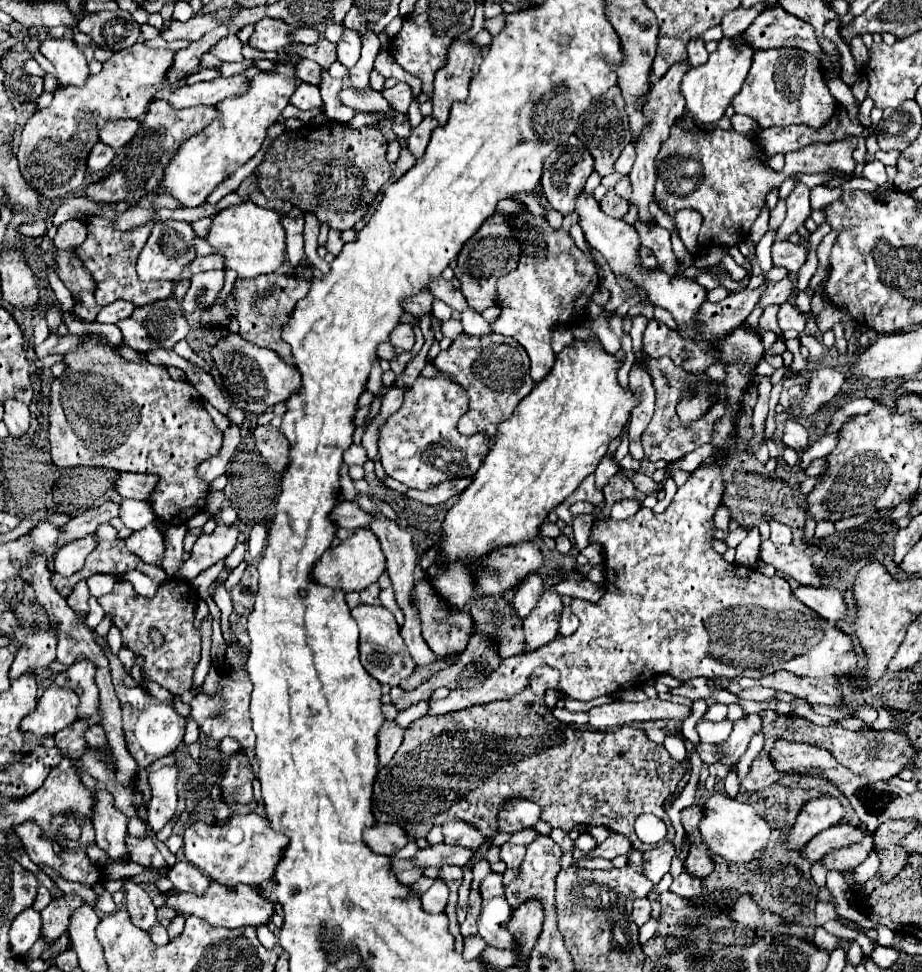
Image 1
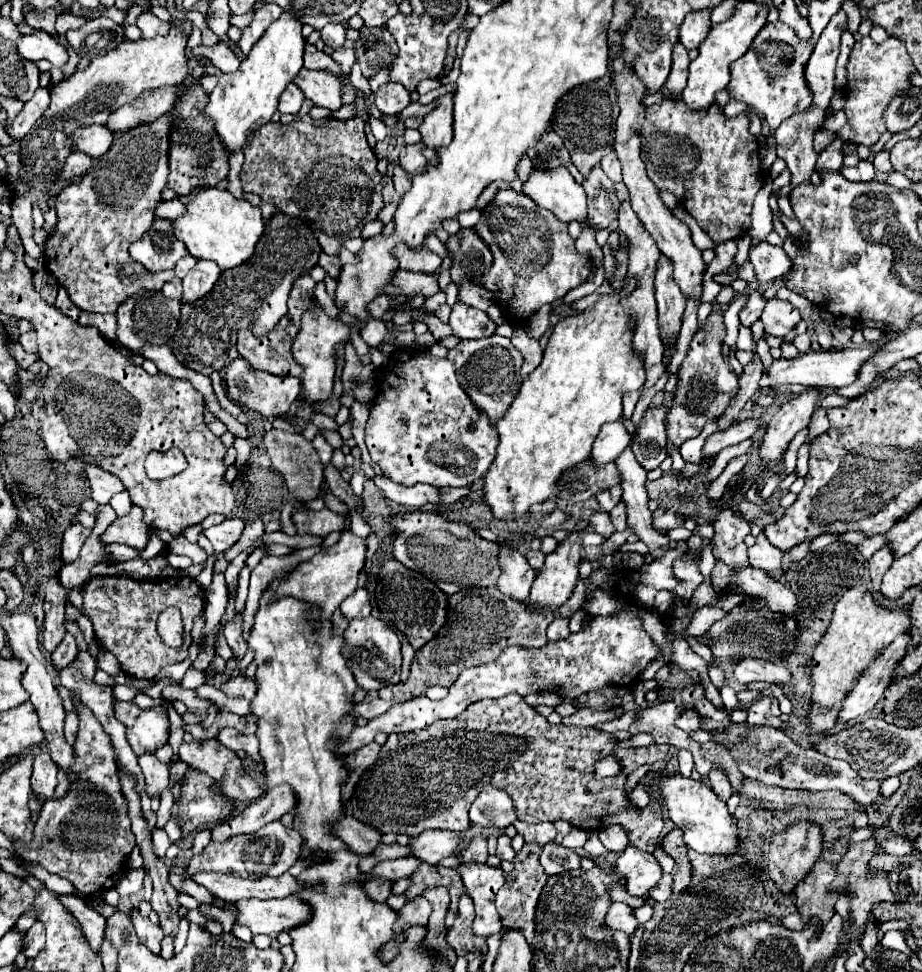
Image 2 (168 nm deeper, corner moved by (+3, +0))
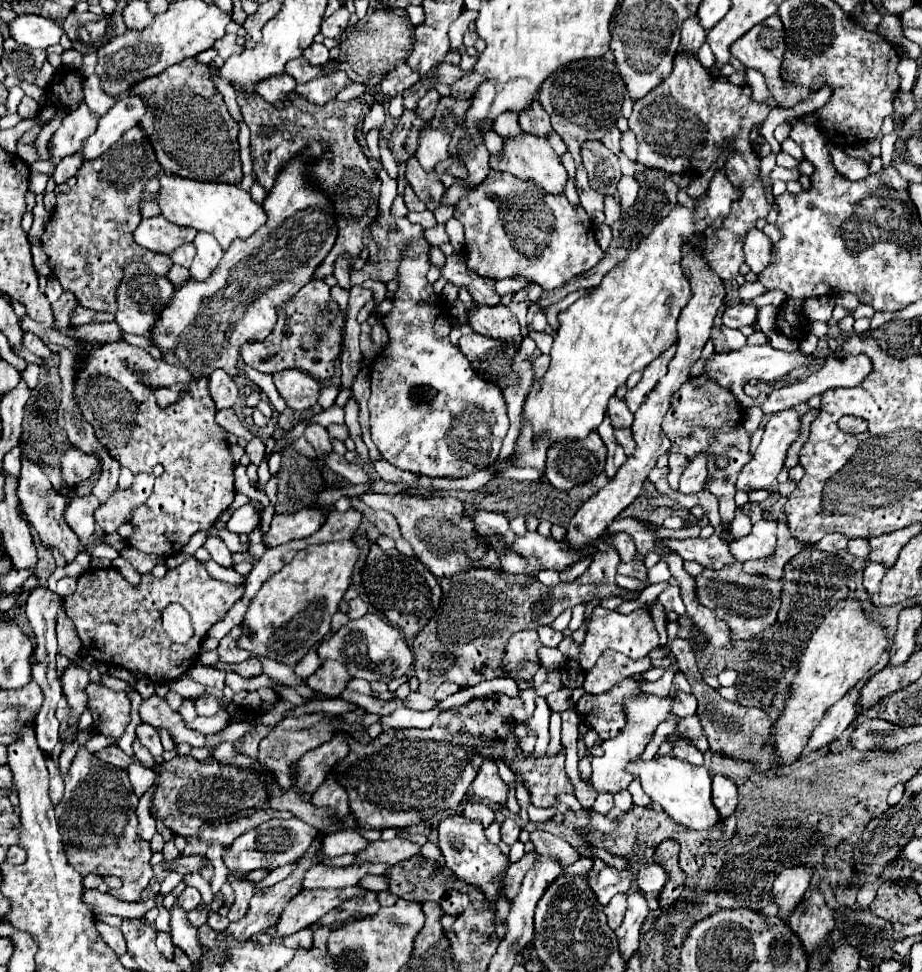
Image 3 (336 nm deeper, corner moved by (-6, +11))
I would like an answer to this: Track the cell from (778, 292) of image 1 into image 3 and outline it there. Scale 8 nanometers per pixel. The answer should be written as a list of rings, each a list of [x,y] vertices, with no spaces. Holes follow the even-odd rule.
[[[735,303],[727,307],[723,313],[723,325],[731,329],[741,329],[745,325],[755,325],[757,321],[757,307],[755,305],[745,305],[745,303]]]

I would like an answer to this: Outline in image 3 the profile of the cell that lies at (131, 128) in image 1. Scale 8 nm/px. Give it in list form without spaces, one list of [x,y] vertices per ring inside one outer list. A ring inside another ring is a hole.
[[[81,101],[81,105],[63,119],[61,127],[51,137],[51,155],[61,161],[63,157],[81,151],[85,139],[97,131],[97,121],[99,115],[95,115],[87,103]]]

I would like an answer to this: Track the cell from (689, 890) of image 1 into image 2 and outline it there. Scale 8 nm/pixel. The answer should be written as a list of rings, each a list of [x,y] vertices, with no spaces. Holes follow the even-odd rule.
[[[664,868],[664,874],[662,874],[660,882],[652,888],[652,892],[648,892],[648,898],[650,898],[650,900],[656,900],[656,902],[668,900],[668,898],[672,896],[670,886],[672,886],[672,876],[670,876],[670,870]]]

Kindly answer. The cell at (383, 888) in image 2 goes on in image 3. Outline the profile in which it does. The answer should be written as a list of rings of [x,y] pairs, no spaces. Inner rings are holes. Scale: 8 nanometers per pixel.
[[[365,889],[365,897],[353,897],[346,900],[340,906],[340,911],[331,911],[319,919],[317,925],[325,926],[336,922],[345,921],[352,917],[363,919],[372,916],[380,909],[379,899],[377,899],[377,891]]]

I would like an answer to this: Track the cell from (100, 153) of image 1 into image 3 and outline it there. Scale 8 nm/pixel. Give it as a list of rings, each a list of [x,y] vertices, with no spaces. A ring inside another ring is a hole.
[[[79,151],[79,153],[73,153],[71,157],[63,157],[63,159],[59,161],[55,173],[53,173],[55,183],[57,183],[57,185],[65,183],[69,177],[73,177],[73,175],[77,173],[77,169],[79,169],[83,163],[85,163],[85,157],[81,157],[81,151]]]

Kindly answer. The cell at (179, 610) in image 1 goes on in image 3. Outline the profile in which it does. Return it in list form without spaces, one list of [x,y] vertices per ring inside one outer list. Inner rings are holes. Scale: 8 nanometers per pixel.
[[[187,559],[179,567],[167,571],[163,579],[145,573],[139,585],[131,585],[125,577],[109,569],[87,569],[77,579],[77,591],[73,597],[65,599],[65,611],[73,619],[77,633],[83,641],[81,655],[91,655],[95,661],[113,663],[131,669],[137,675],[145,675],[155,683],[167,683],[187,673],[191,665],[197,663],[201,641],[205,633],[221,621],[235,601],[243,597],[243,585],[231,585],[213,579],[203,563],[197,559]],[[169,603],[181,603],[187,607],[195,635],[191,643],[175,645],[161,627],[161,611]]]

